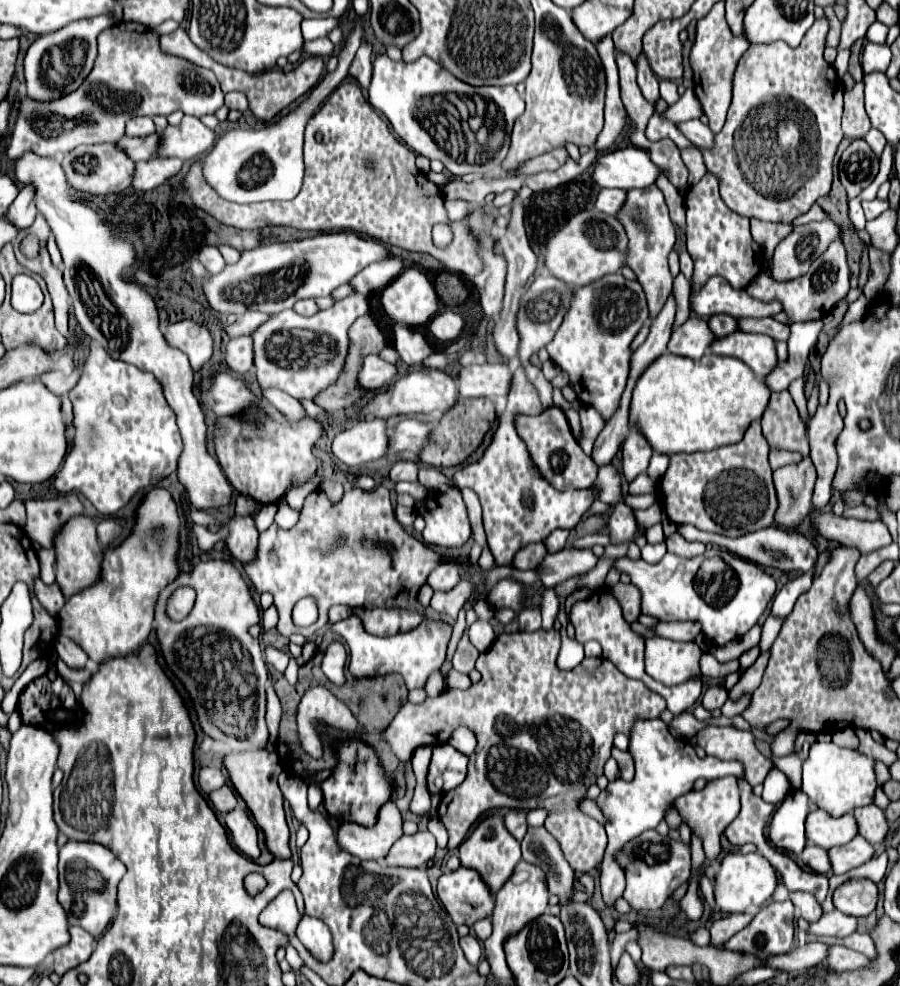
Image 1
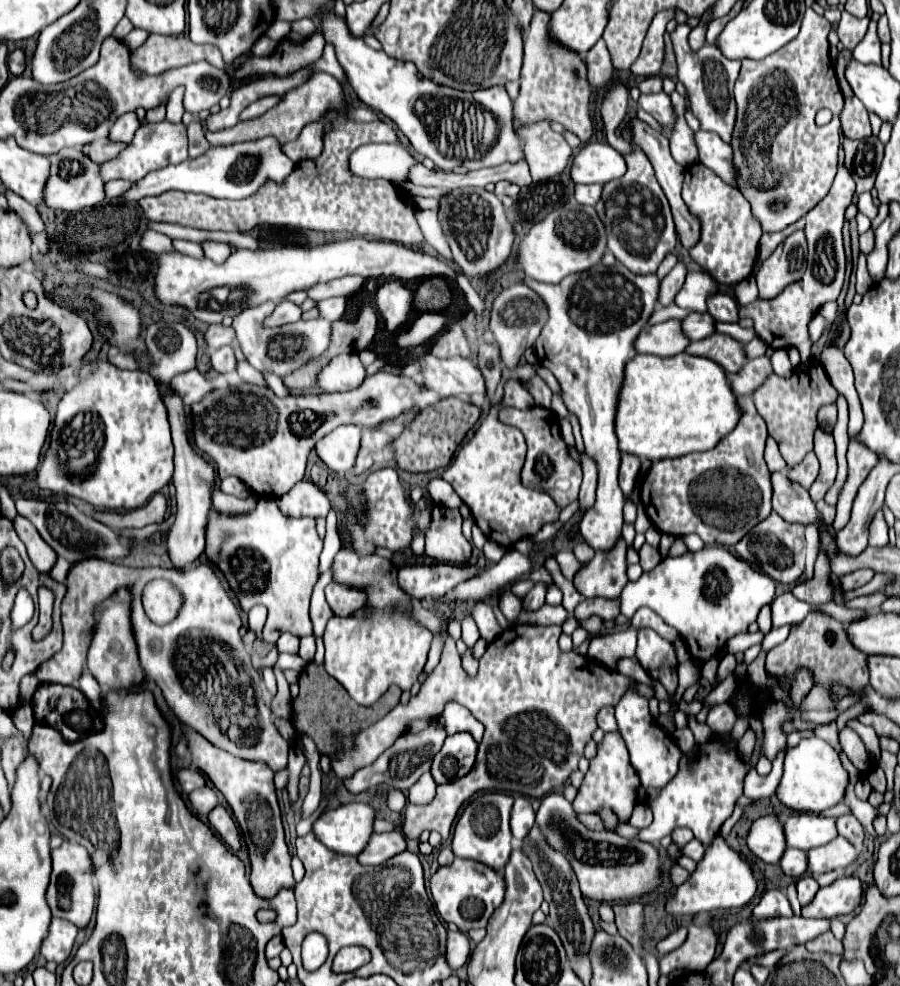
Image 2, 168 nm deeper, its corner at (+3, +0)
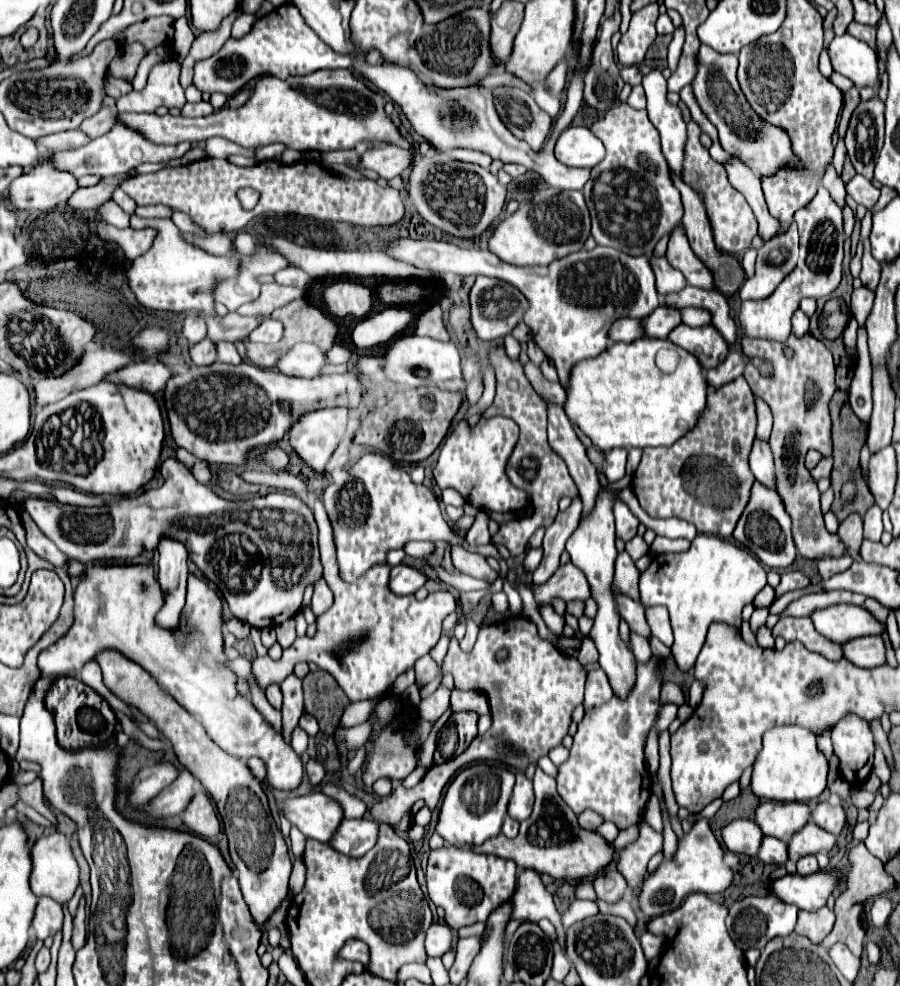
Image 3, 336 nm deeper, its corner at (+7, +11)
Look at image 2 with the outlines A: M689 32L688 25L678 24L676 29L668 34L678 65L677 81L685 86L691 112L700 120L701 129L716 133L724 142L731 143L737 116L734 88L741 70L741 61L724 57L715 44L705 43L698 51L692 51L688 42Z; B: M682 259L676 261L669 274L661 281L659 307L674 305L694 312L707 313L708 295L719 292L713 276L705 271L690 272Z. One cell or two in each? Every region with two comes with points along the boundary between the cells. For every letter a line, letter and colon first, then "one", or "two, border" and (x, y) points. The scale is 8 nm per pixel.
A: one
B: two, border (689, 271), (675, 293), (674, 302)

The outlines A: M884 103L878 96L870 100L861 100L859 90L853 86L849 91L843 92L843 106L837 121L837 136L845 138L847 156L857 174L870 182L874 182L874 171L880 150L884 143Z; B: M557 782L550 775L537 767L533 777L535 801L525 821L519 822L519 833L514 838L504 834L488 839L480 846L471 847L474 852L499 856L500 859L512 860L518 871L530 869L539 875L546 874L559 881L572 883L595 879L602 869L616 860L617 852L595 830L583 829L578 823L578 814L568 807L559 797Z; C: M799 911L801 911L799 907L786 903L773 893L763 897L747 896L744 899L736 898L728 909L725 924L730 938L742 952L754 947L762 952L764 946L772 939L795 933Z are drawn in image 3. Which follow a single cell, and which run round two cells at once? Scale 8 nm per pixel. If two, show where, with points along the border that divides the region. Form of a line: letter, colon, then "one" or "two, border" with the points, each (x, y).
A: two, border (860, 99), (850, 115), (844, 136)
B: one
C: one

